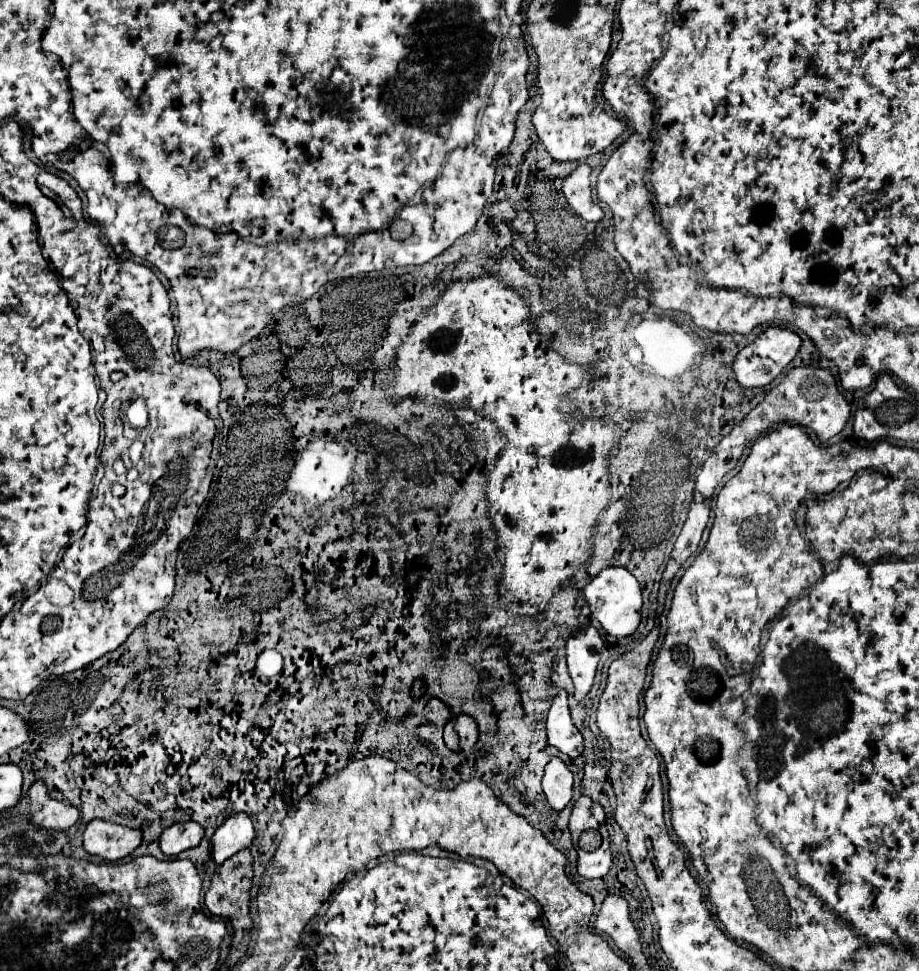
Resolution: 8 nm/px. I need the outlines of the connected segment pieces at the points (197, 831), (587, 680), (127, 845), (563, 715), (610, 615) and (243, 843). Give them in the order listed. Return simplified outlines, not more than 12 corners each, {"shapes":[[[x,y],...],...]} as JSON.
{"shapes":[[[187,821],[167,827],[159,847],[167,857],[197,847],[203,827]],[[593,625],[567,639],[575,699],[589,693],[603,639]],[[103,819],[87,823],[83,849],[105,861],[127,857],[141,829]],[[561,689],[547,715],[549,745],[571,759],[583,751],[583,737],[569,715]],[[625,567],[585,587],[591,615],[613,637],[641,621],[641,587]],[[231,815],[211,837],[217,865],[247,849],[253,821]]]}

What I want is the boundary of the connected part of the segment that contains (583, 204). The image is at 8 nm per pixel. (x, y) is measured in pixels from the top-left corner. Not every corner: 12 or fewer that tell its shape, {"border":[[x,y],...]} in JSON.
{"border":[[589,165],[561,179],[561,191],[579,217],[599,221],[591,199]]}

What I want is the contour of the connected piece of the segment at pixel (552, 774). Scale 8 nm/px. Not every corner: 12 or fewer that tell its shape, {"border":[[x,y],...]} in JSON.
{"border":[[559,757],[547,763],[543,793],[555,811],[571,801],[571,771]]}

